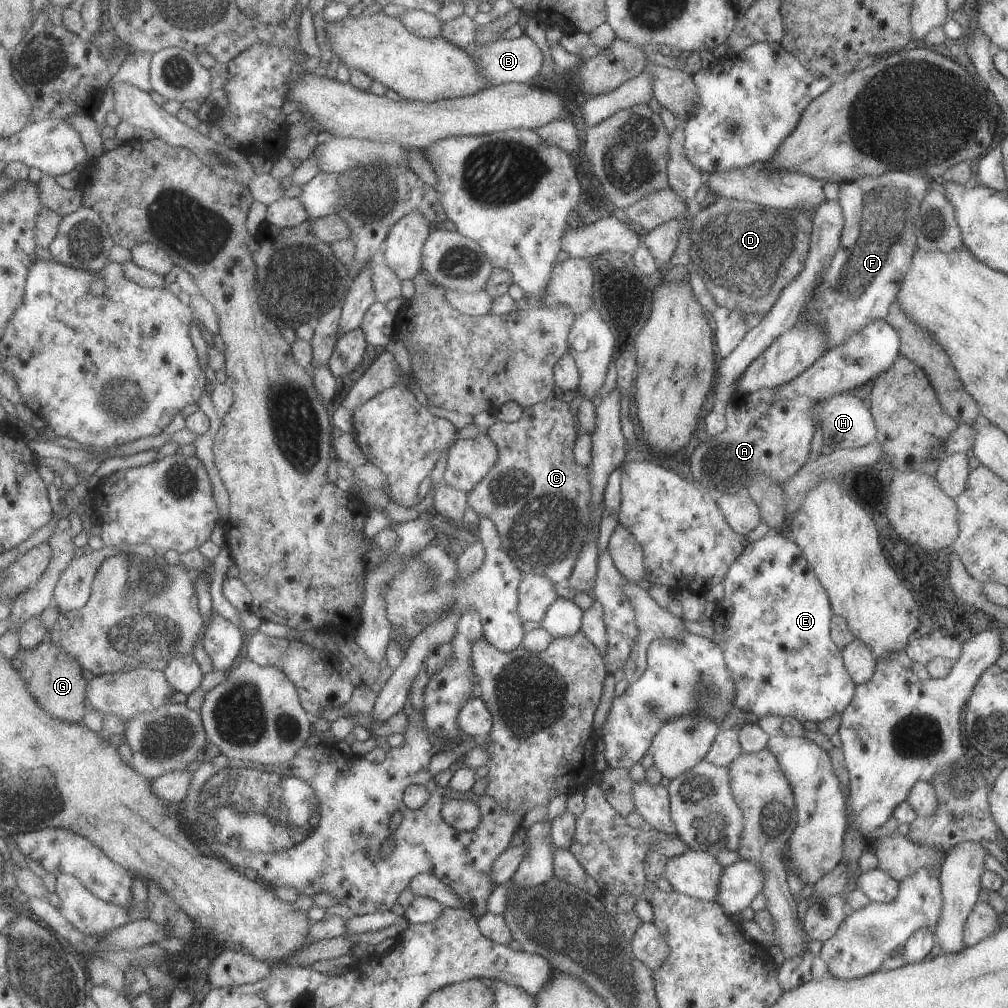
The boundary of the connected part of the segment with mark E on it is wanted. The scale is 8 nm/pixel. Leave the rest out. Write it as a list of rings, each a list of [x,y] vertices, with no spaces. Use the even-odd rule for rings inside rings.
[[[769,531],[761,539],[747,543],[739,553],[739,556],[729,565],[721,583],[724,588],[724,593],[723,602],[720,605],[723,614],[725,614],[725,618],[727,618],[727,628],[725,628],[725,632],[721,636],[721,643],[718,644],[718,647],[721,649],[724,663],[732,676],[731,680],[734,684],[732,708],[742,711],[744,714],[751,712],[759,718],[767,716],[768,714],[791,716],[791,718],[798,720],[800,723],[806,720],[817,723],[826,718],[831,718],[833,714],[842,713],[849,702],[851,702],[851,698],[853,698],[855,684],[845,670],[841,650],[835,646],[835,643],[830,637],[830,618],[833,612],[827,593],[807,564],[801,549],[792,539],[783,538],[781,534]]]

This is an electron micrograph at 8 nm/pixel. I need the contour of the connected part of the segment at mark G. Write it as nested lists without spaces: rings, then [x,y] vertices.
[[[49,639],[35,648],[21,646],[12,658],[13,666],[23,675],[29,692],[47,712],[59,720],[81,723],[87,714],[87,691],[89,681],[83,678],[83,667],[75,655],[64,651],[57,643]]]

